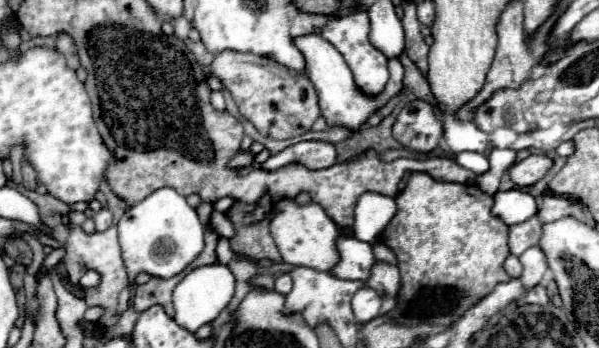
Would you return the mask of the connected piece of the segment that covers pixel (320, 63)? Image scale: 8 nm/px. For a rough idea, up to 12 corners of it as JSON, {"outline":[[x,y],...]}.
{"outline":[[321,34],[297,36],[329,126],[361,128],[403,88],[389,60],[385,90],[357,90],[345,58]]}

